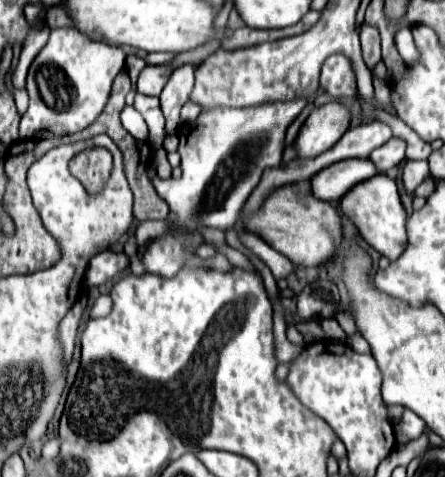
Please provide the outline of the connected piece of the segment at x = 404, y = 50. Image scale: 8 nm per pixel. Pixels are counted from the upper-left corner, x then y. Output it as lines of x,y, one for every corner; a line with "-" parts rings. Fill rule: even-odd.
400,28
400,32
396,34
396,46
398,46
400,56
402,56
408,64
416,62
416,58
420,56
420,52
416,52
416,48
414,48
414,40
412,40
410,28

